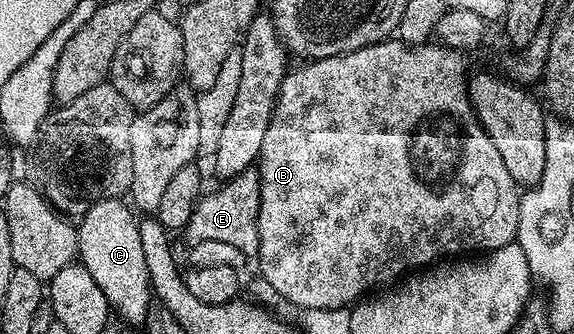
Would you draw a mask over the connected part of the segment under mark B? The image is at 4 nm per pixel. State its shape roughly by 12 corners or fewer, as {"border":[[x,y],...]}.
{"border":[[461,51],[287,71],[261,279],[346,308],[517,241]]}

